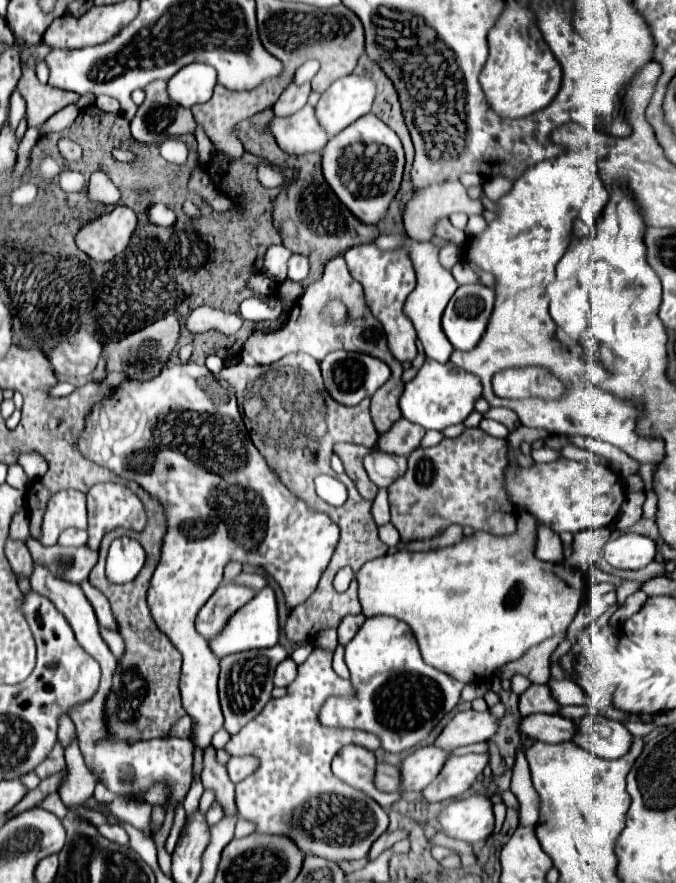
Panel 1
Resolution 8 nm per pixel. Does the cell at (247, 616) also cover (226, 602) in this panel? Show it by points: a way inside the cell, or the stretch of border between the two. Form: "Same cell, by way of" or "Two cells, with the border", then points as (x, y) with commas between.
Two cells, with the border (209, 642), (212, 642), (213, 638), (216, 638), (224, 630), (232, 615), (244, 607), (246, 603), (249, 603), (256, 596), (257, 592)

